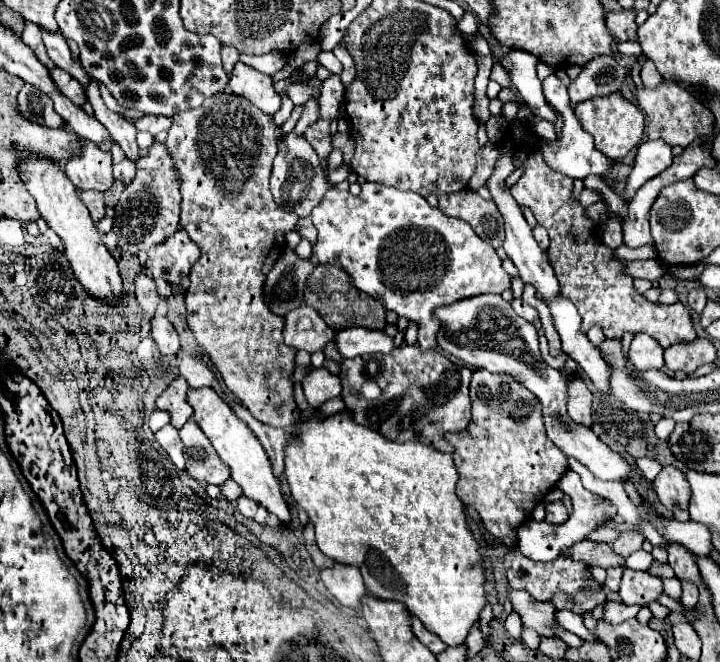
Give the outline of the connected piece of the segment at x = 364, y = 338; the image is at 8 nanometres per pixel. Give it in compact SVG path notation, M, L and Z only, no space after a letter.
M350 327L348 331L340 331L336 343L344 359L364 353L388 353L396 349L394 337L386 331L368 331L368 327Z

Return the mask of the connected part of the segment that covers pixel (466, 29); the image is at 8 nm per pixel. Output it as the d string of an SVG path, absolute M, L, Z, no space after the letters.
M466 13L466 15L462 17L462 21L458 23L458 29L462 31L462 35L464 35L466 39L470 39L470 35L478 31L478 25L476 25L476 19L472 17L472 13Z

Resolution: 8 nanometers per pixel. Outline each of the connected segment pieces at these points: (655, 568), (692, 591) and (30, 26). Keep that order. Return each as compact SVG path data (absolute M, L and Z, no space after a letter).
M654 561L654 563L650 565L648 573L656 575L656 577L662 577L662 579L666 579L666 577L674 577L672 567L668 567L668 563L658 563L658 561Z
M686 579L680 583L682 583L682 599L680 601L688 611L692 611L698 603L698 587L694 583L688 583Z
M26 21L26 29L24 29L24 33L22 33L22 41L24 41L24 43L28 43L28 45L34 49L34 53L38 55L38 59L40 59L48 69L50 69L50 67L56 67L56 65L48 59L46 47L44 47L42 37L40 37L40 27L38 27L36 23Z

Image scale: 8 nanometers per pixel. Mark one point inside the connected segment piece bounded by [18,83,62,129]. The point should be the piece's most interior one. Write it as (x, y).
(34, 104)

